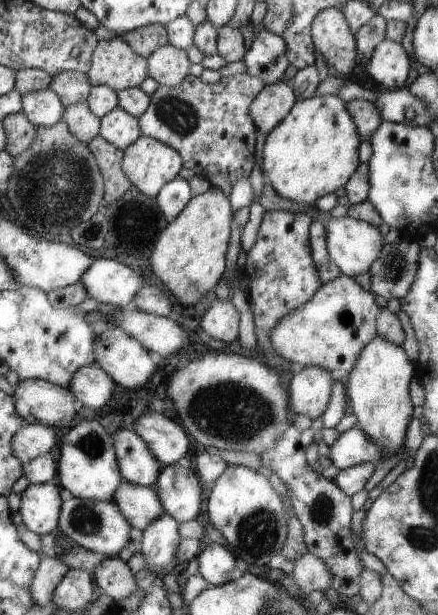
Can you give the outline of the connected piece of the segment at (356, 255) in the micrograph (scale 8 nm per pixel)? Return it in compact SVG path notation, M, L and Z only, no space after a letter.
M348 215L330 220L325 227L325 240L331 260L339 267L342 275L352 278L368 272L368 268L380 257L380 251L384 245L382 235L375 225Z

